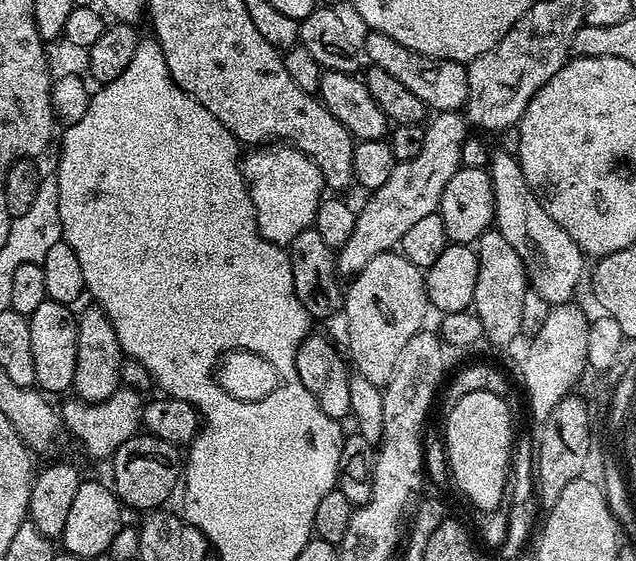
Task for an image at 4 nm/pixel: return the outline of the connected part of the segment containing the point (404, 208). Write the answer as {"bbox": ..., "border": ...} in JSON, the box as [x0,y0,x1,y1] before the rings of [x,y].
{"bbox":[336,110,470,275],"border":[[[453,110],[436,113],[431,124],[426,125],[421,152],[407,161],[398,161],[389,179],[368,195],[369,200],[356,213],[353,232],[336,253],[336,270],[340,275],[358,274],[375,256],[396,249],[414,223],[438,211],[441,193],[462,167],[461,148],[470,133],[464,116],[462,111]]]}

